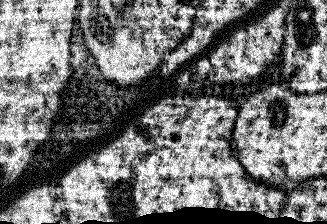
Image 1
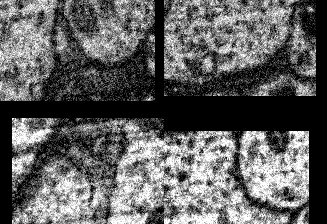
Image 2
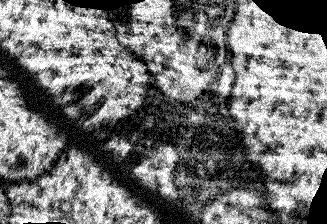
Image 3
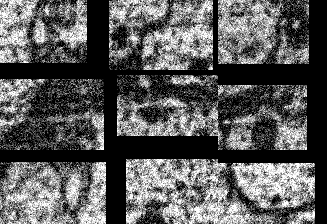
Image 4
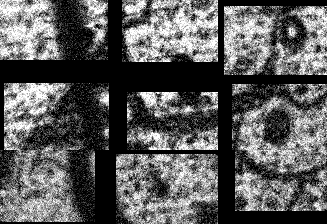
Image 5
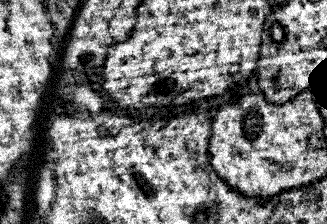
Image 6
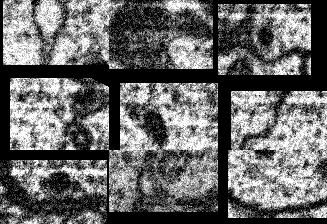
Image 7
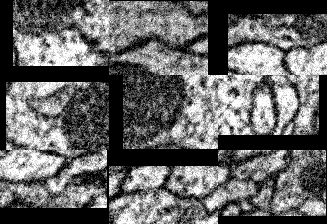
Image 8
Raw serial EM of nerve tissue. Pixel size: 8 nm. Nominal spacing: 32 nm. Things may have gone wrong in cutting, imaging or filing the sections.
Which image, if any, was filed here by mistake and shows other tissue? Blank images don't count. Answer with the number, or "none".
8

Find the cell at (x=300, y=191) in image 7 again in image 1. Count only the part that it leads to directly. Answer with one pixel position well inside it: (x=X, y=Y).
(x=283, y=137)

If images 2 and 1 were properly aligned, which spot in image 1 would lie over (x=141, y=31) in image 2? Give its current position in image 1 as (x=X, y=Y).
(x=157, y=44)

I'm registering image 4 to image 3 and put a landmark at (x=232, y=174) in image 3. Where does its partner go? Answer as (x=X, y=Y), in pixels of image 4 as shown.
(x=38, y=139)

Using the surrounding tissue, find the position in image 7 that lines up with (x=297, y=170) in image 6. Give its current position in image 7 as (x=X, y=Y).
(x=297, y=195)

